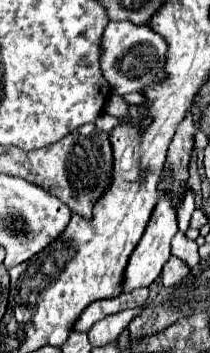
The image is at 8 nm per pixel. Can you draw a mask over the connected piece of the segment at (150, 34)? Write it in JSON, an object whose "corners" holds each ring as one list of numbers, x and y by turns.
{"corners":[[111,21,105,27,105,59,101,59,101,69,109,81,113,93,145,93,147,87,159,85,167,79,165,61,169,45,165,37,155,33,149,25,133,25,131,21]]}

